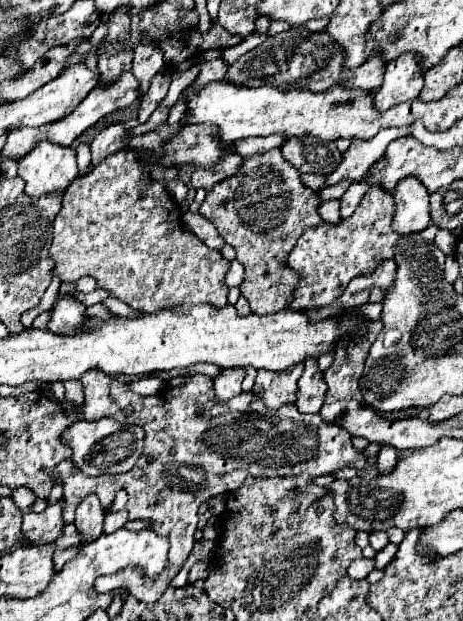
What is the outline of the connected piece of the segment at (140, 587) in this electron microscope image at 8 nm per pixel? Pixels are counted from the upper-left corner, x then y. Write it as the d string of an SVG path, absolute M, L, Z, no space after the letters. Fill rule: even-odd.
M86 372L82 376L82 386L84 386L84 420L100 420L100 418L114 418L124 424L134 424L144 430L144 452L138 458L138 464L118 476L98 476L98 478L88 478L78 472L68 460L60 462L52 472L54 482L62 482L64 486L64 512L62 518L66 524L74 522L74 512L78 504L88 496L96 494L100 500L114 500L118 490L128 492L128 514L130 520L148 520L150 530L154 530L160 536L166 536L170 540L170 550L168 550L168 566L164 572L158 576L146 576L142 568L138 566L128 566L126 569L111 575L100 576L95 580L95 590L98 593L110 592L113 589L124 587L128 594L136 596L142 602L156 602L160 596L166 592L174 576L180 572L184 562L188 560L192 548L194 548L194 532L198 524L198 508L202 502L210 500L212 496L232 492L234 488L240 488L242 482L246 480L248 472L252 476L298 476L298 474L310 474L310 476L324 476L332 474L342 468L366 468L368 460L364 450L356 450L350 442L350 434L342 430L340 426L324 422L318 414L302 414L294 404L284 404L278 410L266 408L260 398L256 398L254 392L240 394L234 400L228 402L216 402L214 398L214 382L210 376L196 374L192 376L190 382L178 388L164 388L162 392L154 396L140 396L128 388L128 382L122 382L120 378L112 376L102 376L100 372ZM126 408L134 408L130 416L126 416Z

